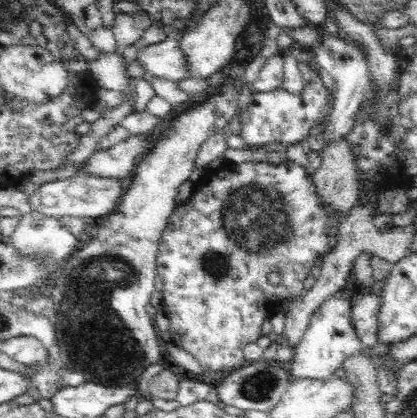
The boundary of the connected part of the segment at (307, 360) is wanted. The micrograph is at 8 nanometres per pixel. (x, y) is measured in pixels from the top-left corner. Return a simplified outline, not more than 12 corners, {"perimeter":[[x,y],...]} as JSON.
{"perimeter":[[351,290],[311,316],[288,366],[292,379],[329,380],[363,350]]}

